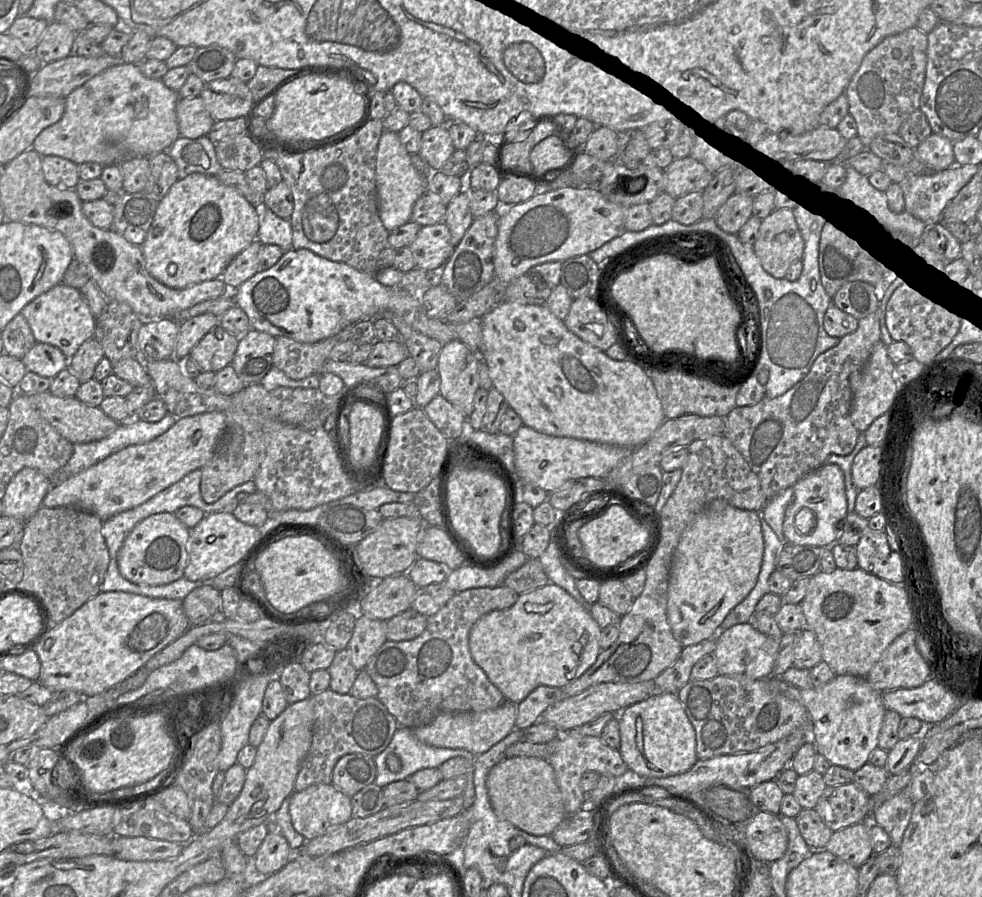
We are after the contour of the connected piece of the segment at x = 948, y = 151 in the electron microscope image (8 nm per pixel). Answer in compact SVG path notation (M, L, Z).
M936 133L930 134L915 148L915 155L933 171L942 171L955 165L953 143Z

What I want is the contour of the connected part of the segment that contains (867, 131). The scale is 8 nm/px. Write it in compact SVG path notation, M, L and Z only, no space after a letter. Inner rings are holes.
M917 27L887 36L864 56L849 80L845 89L849 101L849 114L855 119L857 136L865 149L869 148L871 141L878 135L898 133L903 121L920 108L920 98L926 77L927 48L928 37Z

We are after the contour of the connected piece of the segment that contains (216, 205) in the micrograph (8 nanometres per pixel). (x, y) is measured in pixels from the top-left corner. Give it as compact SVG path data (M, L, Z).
M190 173L182 175L168 190L164 197L158 201L153 221L147 232L145 240L141 245L142 253L146 263L148 273L163 285L170 288L185 288L189 285L201 283L206 280L221 278L226 266L257 239L260 226L261 210L250 204L245 197L236 189L222 184L216 176L202 173Z

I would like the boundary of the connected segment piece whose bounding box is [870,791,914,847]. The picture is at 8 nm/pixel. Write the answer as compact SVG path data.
M905 791L884 801L870 816L870 822L882 827L893 846L899 847L910 822L914 803Z

